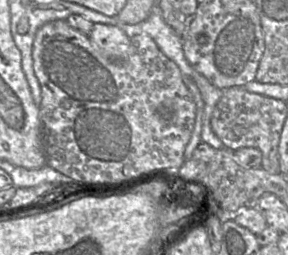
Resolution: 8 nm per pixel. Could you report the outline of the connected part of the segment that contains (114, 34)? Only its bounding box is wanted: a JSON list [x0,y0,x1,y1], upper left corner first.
[89,23,131,59]

